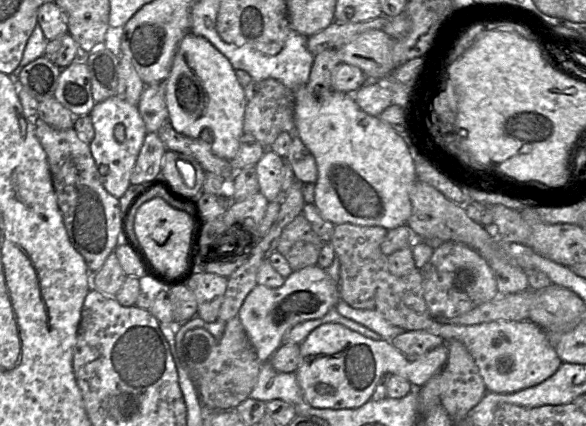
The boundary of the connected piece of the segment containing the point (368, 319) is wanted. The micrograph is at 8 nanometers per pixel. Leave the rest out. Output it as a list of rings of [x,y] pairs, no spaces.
[[[340,300],[336,305],[336,310],[345,318],[351,319],[378,333],[383,337],[383,340],[391,341],[396,336],[405,332],[404,329],[388,322],[382,314],[375,309],[355,309],[346,302]]]

